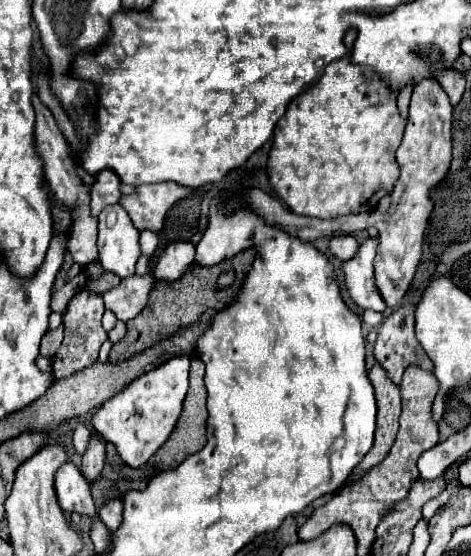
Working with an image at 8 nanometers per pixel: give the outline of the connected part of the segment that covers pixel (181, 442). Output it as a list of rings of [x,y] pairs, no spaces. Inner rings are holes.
[[[193,357],[191,359],[191,373],[189,373],[189,391],[187,391],[187,397],[185,397],[185,403],[183,403],[183,413],[175,425],[175,431],[169,435],[167,443],[163,443],[163,447],[159,447],[159,451],[139,469],[133,469],[129,467],[127,463],[123,463],[123,459],[119,459],[119,453],[115,451],[113,445],[107,447],[107,463],[111,465],[111,469],[119,475],[119,477],[125,477],[125,479],[151,479],[153,475],[161,473],[161,471],[167,471],[167,469],[175,469],[183,463],[185,457],[201,451],[207,443],[207,437],[205,437],[205,419],[207,419],[207,407],[205,407],[205,363],[199,359],[199,357]]]

